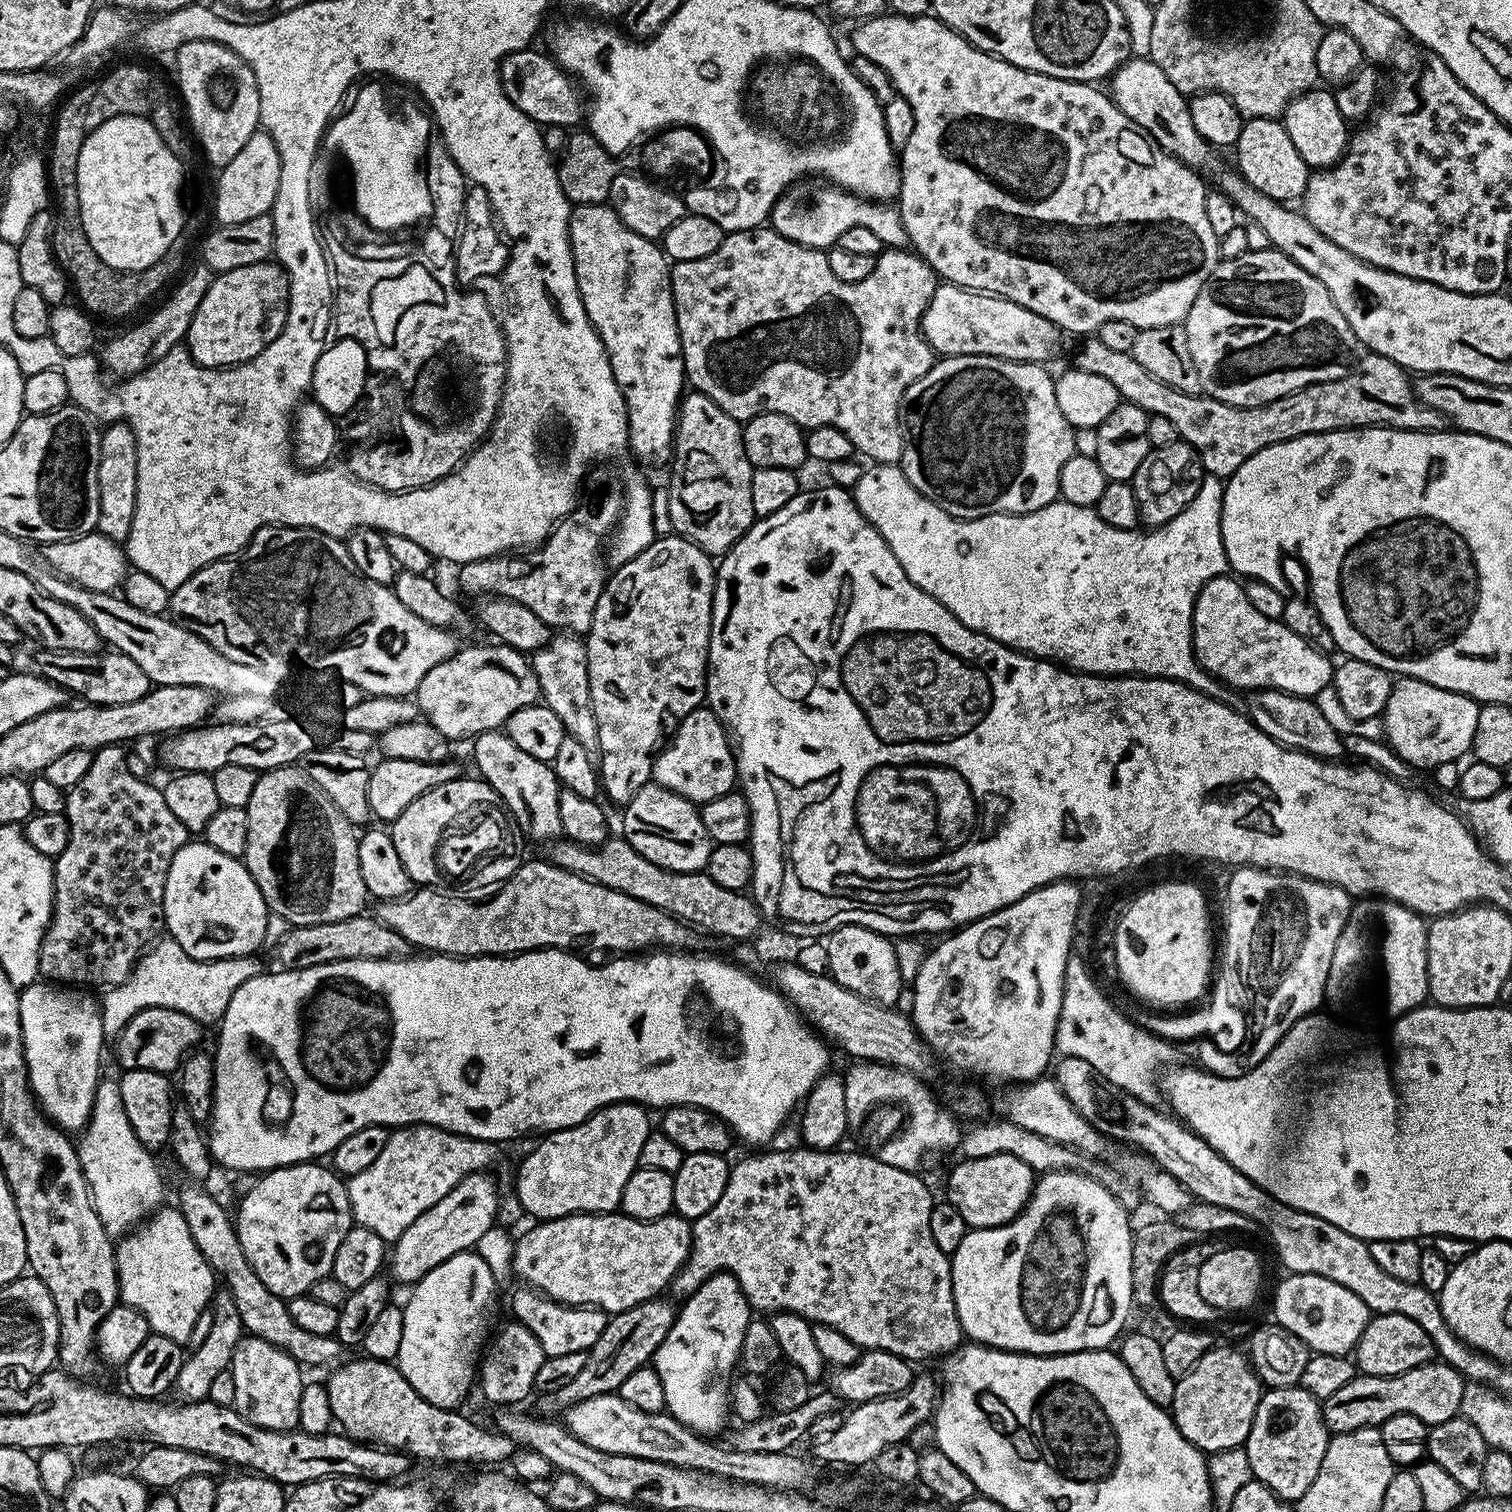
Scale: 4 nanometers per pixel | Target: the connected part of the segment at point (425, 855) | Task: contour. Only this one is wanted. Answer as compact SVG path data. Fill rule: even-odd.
M461 778L434 786L434 790L426 790L422 798L414 798L400 817L391 821L394 850L398 850L398 858L402 858L402 866L406 866L406 874L410 874L413 885L432 886L432 844L436 844L436 832L440 832L440 828L460 812L460 808L468 808L468 804L476 804L476 800L501 800L483 778L475 779Z

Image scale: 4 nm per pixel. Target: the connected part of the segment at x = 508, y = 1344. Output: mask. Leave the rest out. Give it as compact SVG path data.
M509 1322L494 1336L478 1364L478 1392L480 1388L481 1394L489 1400L489 1405L520 1406L528 1395L533 1395L538 1370L546 1359L544 1351L538 1338L534 1338L534 1334L526 1330L526 1326L515 1322Z

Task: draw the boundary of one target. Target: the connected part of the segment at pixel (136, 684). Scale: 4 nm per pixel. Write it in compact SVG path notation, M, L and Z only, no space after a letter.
M115 650L99 652L54 652L37 651L35 671L43 679L64 689L73 697L81 696L81 701L102 706L122 706L126 702L138 702L153 687L152 680L146 678L142 666L126 654Z

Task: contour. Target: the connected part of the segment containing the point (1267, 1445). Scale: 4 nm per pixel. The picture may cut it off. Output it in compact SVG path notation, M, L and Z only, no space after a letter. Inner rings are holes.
M1299 1386L1269 1388L1261 1395L1248 1441L1242 1447L1250 1458L1253 1477L1274 1490L1278 1498L1295 1502L1310 1490L1314 1478L1318 1478L1329 1439L1328 1427L1324 1425L1324 1409L1314 1394Z

